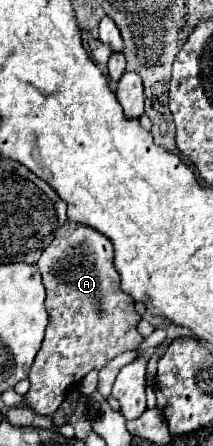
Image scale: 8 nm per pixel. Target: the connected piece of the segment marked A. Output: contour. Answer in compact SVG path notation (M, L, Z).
M65 222L57 228L53 242L43 250L37 268L43 276L47 290L45 306L49 310L49 326L45 340L29 372L31 388L25 394L25 404L33 404L35 414L53 416L65 398L65 390L79 384L91 370L101 370L109 360L127 350L137 350L143 344L143 336L137 332L141 316L135 312L135 302L119 286L119 274L113 266L113 244L107 236L87 224Z

